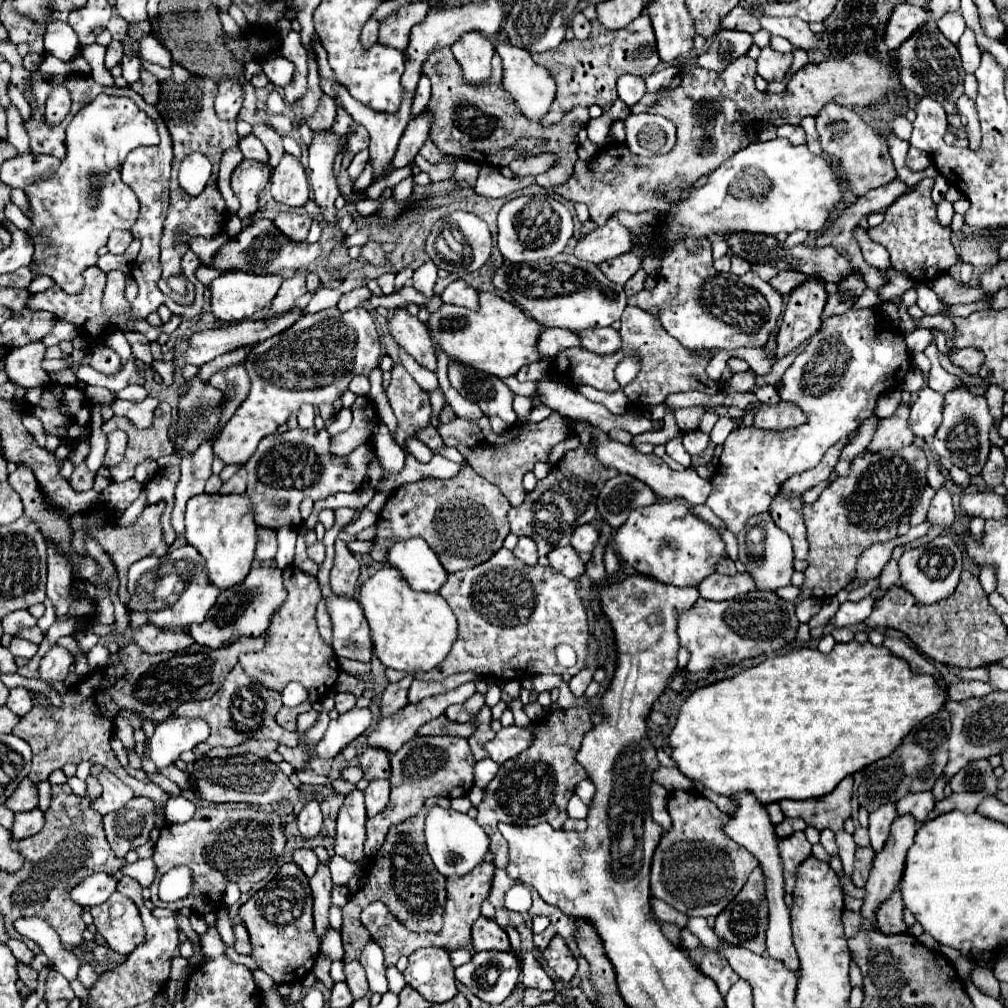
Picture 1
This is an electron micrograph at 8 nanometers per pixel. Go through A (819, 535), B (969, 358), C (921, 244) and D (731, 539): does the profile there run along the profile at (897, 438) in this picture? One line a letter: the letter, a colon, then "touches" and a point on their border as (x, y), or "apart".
A: touches (888, 449)
B: apart
C: apart
D: apart

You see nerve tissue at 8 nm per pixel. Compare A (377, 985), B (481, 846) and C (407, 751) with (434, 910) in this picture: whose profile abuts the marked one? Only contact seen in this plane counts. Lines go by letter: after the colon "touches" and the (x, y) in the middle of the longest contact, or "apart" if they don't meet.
A: touches (361, 949)
B: touches (426, 847)
C: touches (401, 822)

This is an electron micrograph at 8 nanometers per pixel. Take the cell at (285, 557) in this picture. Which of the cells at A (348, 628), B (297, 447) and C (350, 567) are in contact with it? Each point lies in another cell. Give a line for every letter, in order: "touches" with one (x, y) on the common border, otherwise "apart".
A: apart
B: touches (287, 526)
C: apart

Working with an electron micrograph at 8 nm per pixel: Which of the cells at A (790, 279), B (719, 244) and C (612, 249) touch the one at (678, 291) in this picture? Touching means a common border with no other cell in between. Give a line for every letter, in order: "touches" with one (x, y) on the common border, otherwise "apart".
A: touches (776, 290)
B: touches (711, 249)
C: apart

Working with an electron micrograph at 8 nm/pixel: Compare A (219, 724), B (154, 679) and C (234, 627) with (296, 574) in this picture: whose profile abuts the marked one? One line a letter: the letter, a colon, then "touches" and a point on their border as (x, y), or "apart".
A: touches (256, 680)
B: touches (253, 651)
C: touches (279, 606)

